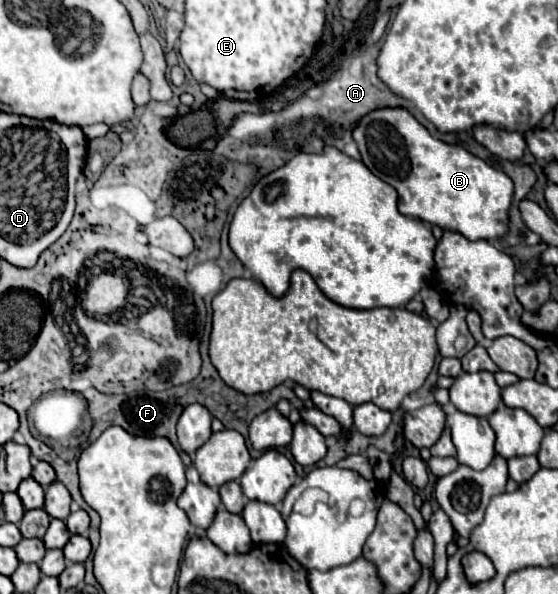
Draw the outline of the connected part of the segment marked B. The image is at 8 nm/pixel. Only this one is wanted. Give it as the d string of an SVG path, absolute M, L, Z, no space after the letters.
M376 108L362 116L352 130L354 142L362 154L362 162L384 182L392 184L398 190L398 210L406 216L420 218L428 224L438 224L440 228L448 228L460 232L470 240L486 238L492 240L496 236L506 234L508 226L508 206L512 202L512 180L502 172L486 164L482 158L470 154L458 144L446 144L434 138L408 108Z

